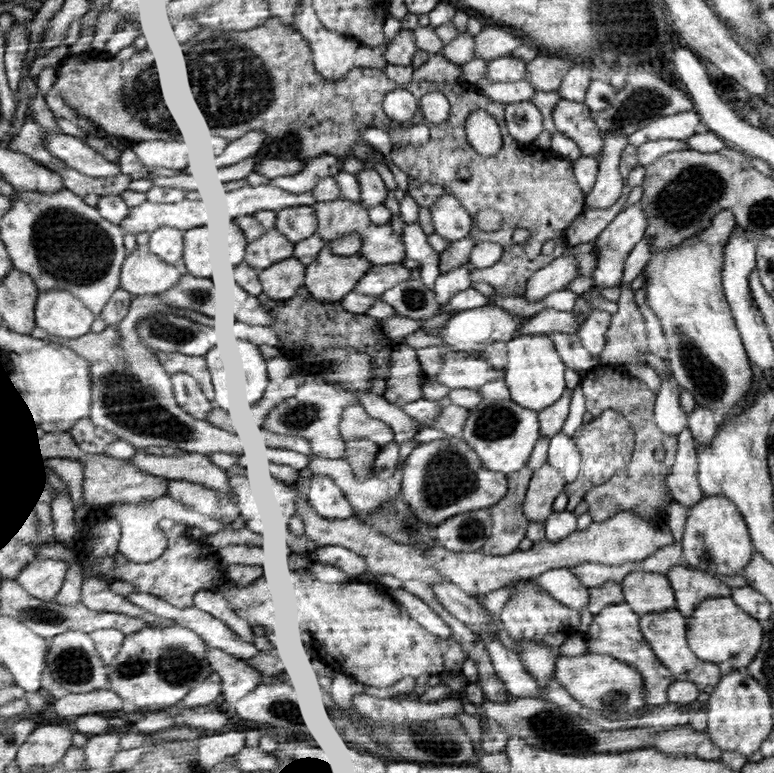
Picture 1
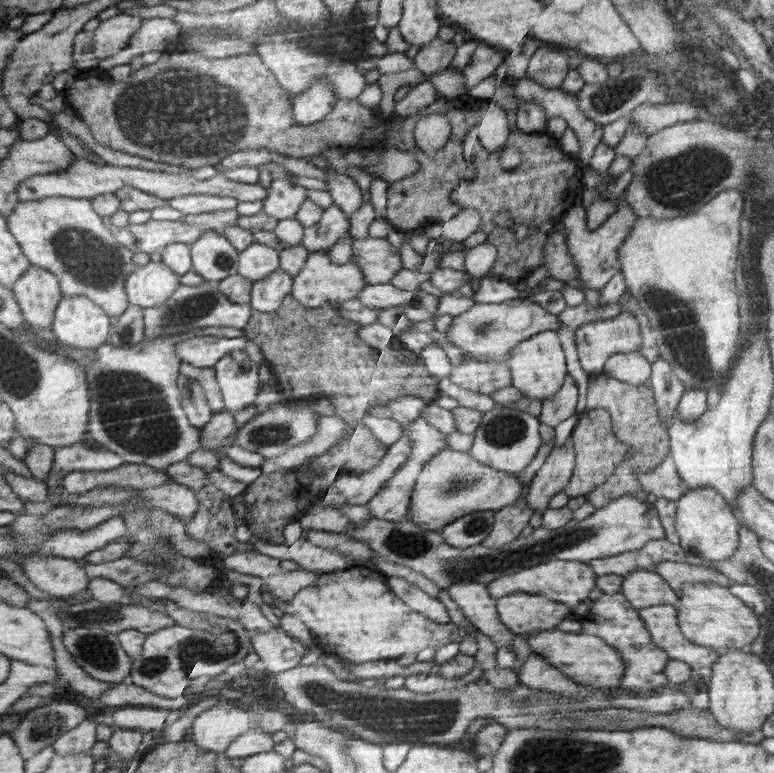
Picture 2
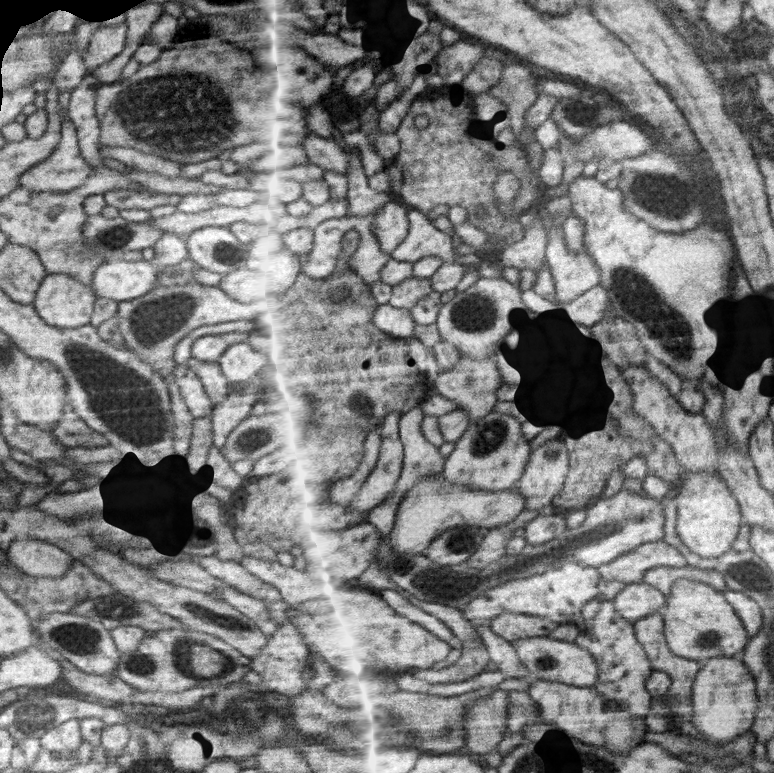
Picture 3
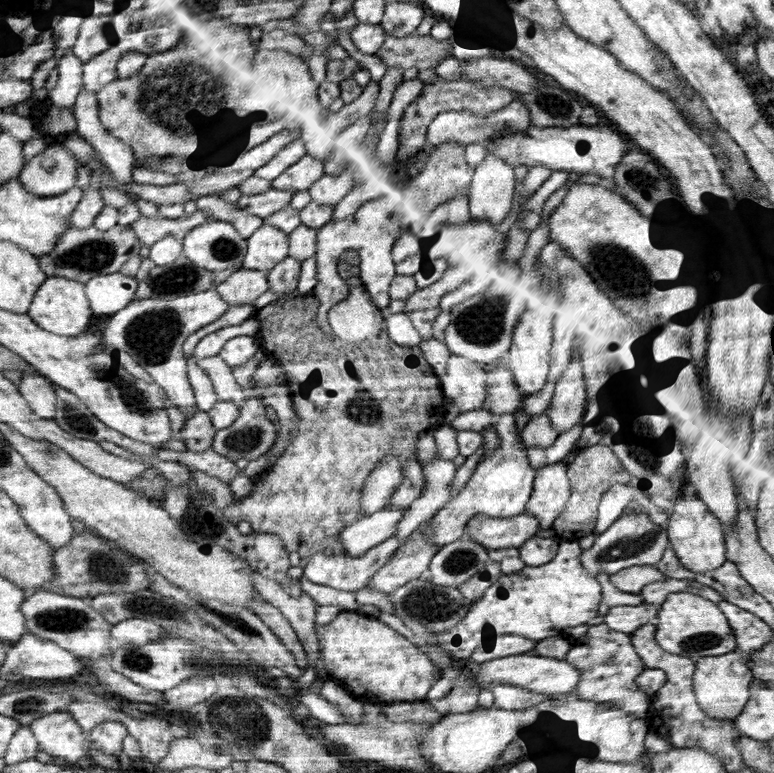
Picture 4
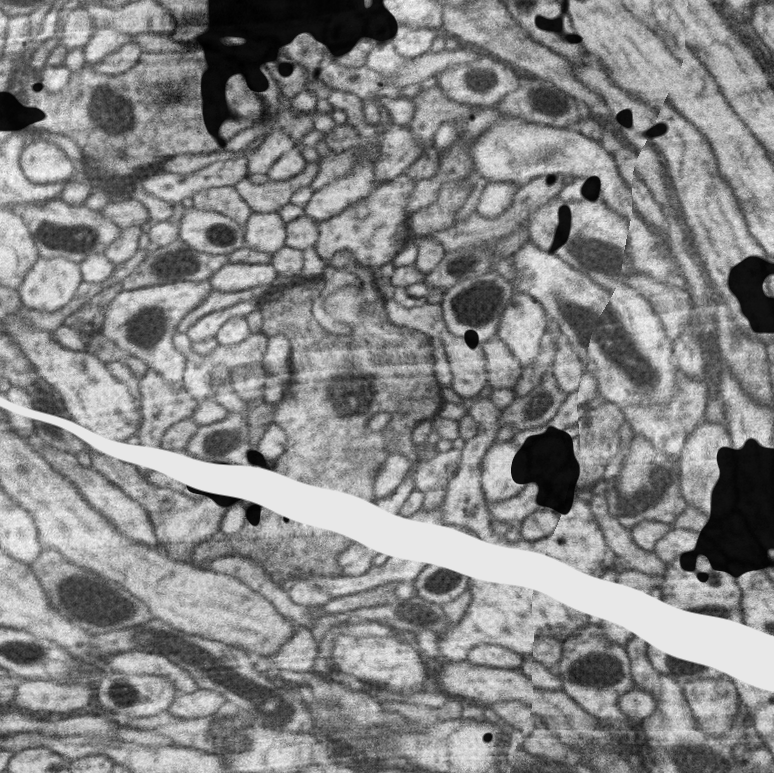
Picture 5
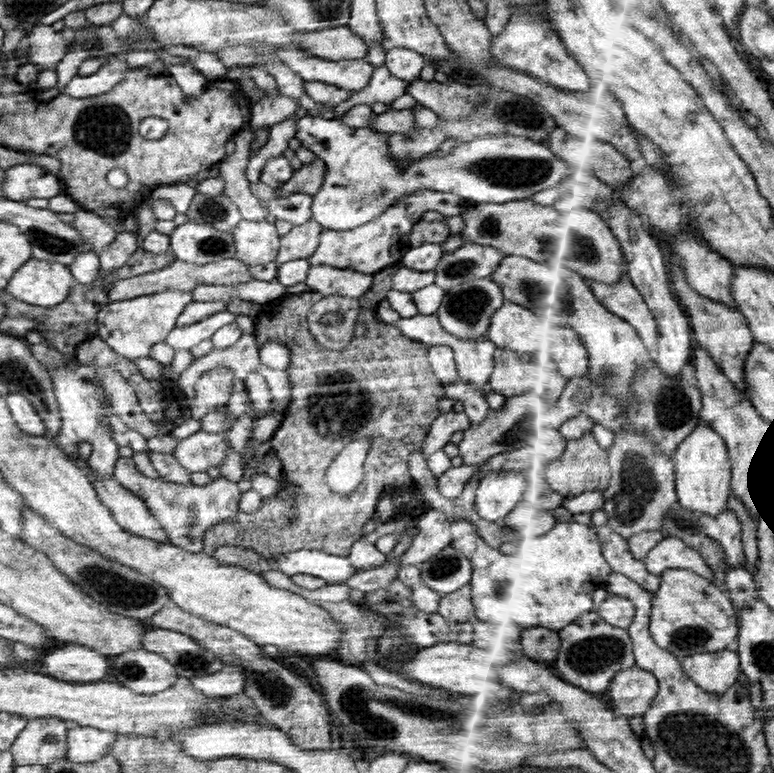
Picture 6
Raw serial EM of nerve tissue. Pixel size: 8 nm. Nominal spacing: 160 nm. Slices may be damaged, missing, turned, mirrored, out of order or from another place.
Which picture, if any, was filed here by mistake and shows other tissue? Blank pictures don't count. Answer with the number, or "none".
none

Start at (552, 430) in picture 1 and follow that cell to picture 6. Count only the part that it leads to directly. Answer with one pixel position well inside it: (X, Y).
(572, 358)

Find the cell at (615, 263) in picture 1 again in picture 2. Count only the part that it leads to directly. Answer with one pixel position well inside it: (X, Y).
(596, 255)

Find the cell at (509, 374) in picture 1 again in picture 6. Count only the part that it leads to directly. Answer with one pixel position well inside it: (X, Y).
(512, 328)

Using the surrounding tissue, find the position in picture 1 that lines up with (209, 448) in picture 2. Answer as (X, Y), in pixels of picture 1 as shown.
(200, 437)

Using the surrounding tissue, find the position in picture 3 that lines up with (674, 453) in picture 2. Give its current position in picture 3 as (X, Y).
(678, 455)

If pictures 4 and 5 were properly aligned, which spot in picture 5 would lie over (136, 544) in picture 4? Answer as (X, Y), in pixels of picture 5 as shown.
(115, 573)

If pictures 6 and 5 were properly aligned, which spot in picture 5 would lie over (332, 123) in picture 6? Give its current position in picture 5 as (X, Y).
(335, 113)

